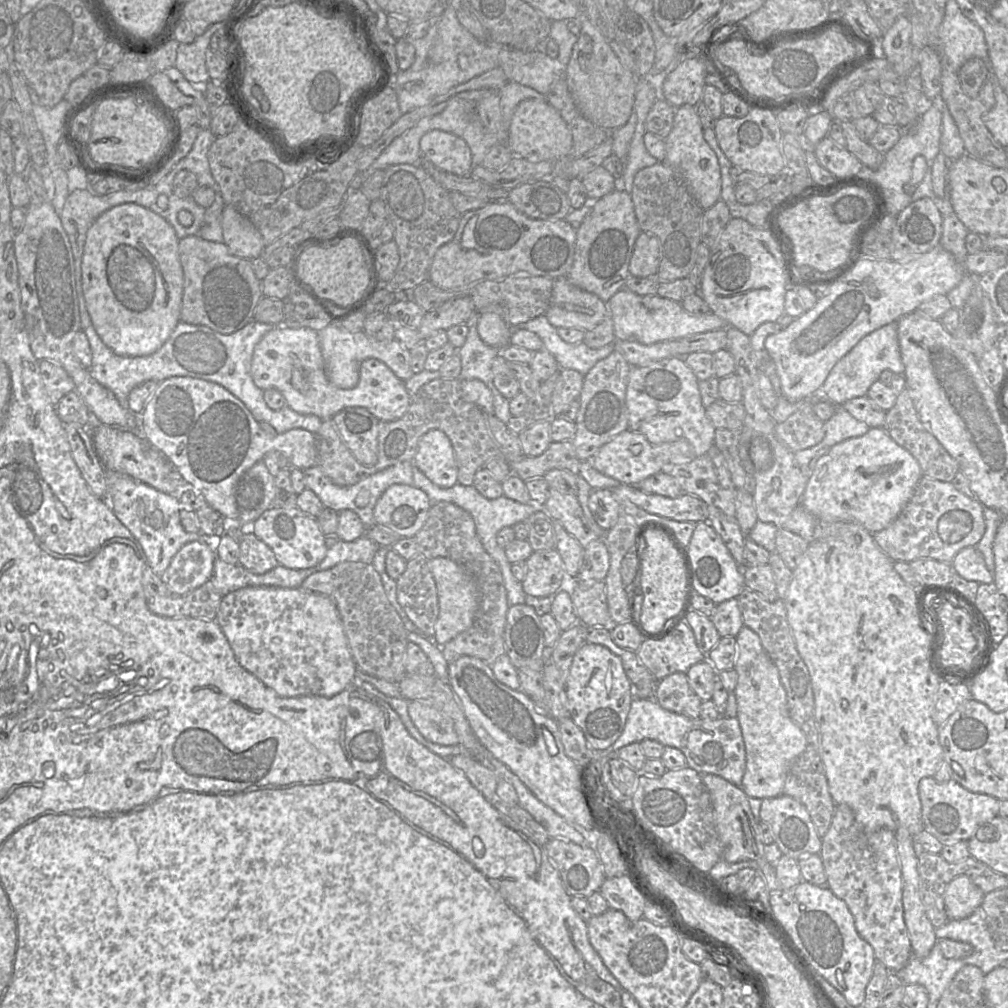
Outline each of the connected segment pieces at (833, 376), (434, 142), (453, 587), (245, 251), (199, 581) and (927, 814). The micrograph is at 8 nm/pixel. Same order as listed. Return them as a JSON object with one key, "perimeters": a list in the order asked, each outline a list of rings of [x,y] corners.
{"perimeters":[[[[897,322],[887,324],[862,338],[834,365],[820,389],[831,403],[842,405],[850,399],[866,396],[870,386],[878,381],[884,370],[901,375],[904,373],[897,336]]],[[[431,130],[420,139],[422,159],[438,169],[469,176],[474,167],[471,150],[460,137],[442,130]]],[[[437,557],[428,560],[438,595],[439,614],[434,627],[433,642],[442,648],[447,642],[474,624],[479,613],[480,597],[473,576],[462,566],[448,559]]],[[[230,205],[221,214],[223,243],[234,256],[252,260],[260,256],[265,242],[251,221]]],[[[206,541],[187,543],[174,555],[160,578],[171,593],[187,594],[210,580],[215,558],[215,550]]],[[[933,777],[923,778],[918,787],[922,806],[923,828],[944,845],[971,839],[981,825],[998,817],[1000,800],[991,795],[970,792],[954,780],[940,783]]]]}

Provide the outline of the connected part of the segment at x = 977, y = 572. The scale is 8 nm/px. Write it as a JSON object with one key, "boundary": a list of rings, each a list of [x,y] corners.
{"boundary":[[[975,547],[961,549],[951,562],[956,574],[968,581],[990,584],[994,581],[993,572],[986,566],[983,555]]]}

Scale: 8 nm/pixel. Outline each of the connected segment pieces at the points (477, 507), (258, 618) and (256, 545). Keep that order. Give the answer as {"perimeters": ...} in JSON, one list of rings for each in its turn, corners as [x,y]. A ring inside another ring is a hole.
{"perimeters":[[[[414,467],[413,470],[413,486],[421,489],[428,496],[431,505],[437,502],[449,502],[456,506],[466,510],[473,518],[477,535],[487,553],[493,558],[493,560],[499,566],[503,581],[506,589],[507,603],[509,606],[524,604],[526,594],[523,590],[521,580],[518,580],[511,572],[511,562],[508,561],[505,555],[504,548],[499,546],[496,540],[497,533],[506,527],[512,527],[513,525],[523,522],[531,514],[540,509],[540,507],[534,503],[522,503],[506,496],[501,496],[495,499],[484,497],[478,492],[473,485],[461,485],[455,484],[452,487],[445,488],[438,486],[431,482],[419,469]]],[[[244,587],[225,595],[215,621],[238,663],[282,697],[333,697],[356,681],[358,669],[348,646],[338,609],[328,596],[302,588]]],[[[253,533],[242,534],[238,542],[238,564],[245,570],[263,574],[279,565],[272,550]]]]}

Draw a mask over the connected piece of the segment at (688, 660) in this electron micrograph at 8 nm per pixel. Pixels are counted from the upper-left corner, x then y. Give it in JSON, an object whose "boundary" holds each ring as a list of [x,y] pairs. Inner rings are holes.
{"boundary":[[[684,621],[661,640],[643,641],[635,652],[642,664],[657,680],[676,672],[686,673],[694,664],[706,660],[707,654],[699,649],[693,631]]]}

